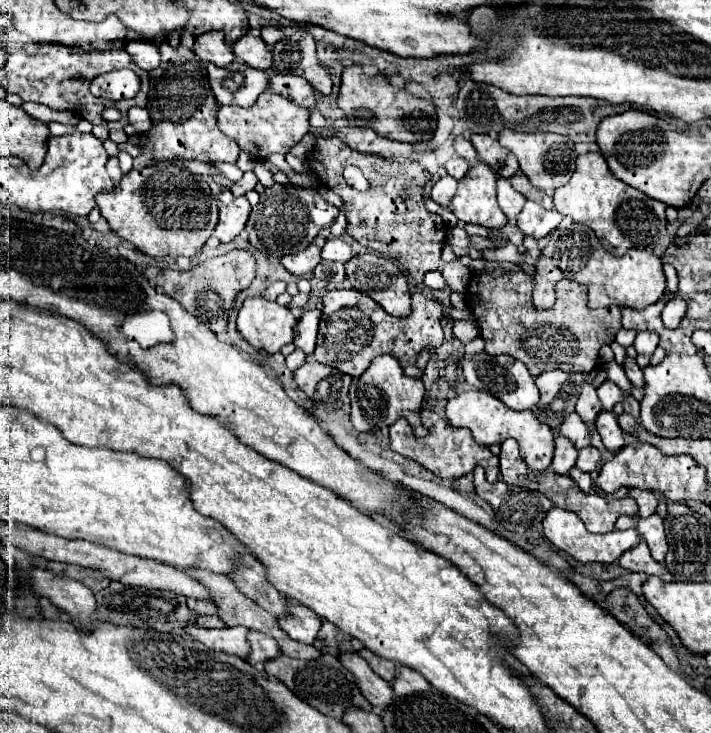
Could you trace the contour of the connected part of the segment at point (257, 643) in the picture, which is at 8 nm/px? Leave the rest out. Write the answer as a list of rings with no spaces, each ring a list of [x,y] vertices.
[[[250,631],[248,633],[248,641],[252,645],[252,655],[248,657],[248,661],[254,665],[256,661],[268,661],[268,659],[276,659],[280,655],[280,649],[278,649],[278,643],[264,635],[264,633],[256,633],[256,631]]]

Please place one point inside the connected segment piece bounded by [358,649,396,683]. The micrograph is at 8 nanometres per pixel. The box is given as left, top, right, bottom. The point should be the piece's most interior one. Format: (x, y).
(386, 669)

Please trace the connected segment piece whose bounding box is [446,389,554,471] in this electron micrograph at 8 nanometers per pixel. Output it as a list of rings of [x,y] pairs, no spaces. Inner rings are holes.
[[[464,391],[446,403],[446,415],[448,423],[454,427],[466,427],[472,431],[474,441],[478,445],[490,447],[490,445],[500,445],[506,437],[514,437],[520,445],[520,453],[524,461],[528,463],[530,469],[542,471],[550,467],[552,455],[554,455],[554,435],[546,427],[546,423],[540,423],[532,411],[512,411],[500,399],[494,395],[482,393],[482,391]]]

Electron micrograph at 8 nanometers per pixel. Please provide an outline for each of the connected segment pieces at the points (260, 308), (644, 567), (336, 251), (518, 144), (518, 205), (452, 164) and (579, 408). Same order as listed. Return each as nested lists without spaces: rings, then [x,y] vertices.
[[[250,297],[244,301],[244,305],[240,307],[236,325],[240,335],[254,347],[254,349],[266,349],[268,353],[278,353],[284,345],[292,343],[292,335],[294,335],[294,325],[298,323],[298,319],[292,315],[292,311],[288,307],[278,305],[276,301],[266,301],[264,297]]]
[[[642,541],[640,545],[636,545],[634,549],[628,549],[622,557],[620,557],[620,565],[628,571],[642,571],[646,575],[658,575],[662,581],[670,581],[672,575],[668,573],[668,569],[662,563],[656,563],[650,557],[648,545]]]
[[[340,237],[328,239],[328,241],[326,241],[326,245],[322,247],[322,259],[326,259],[326,261],[340,261],[340,263],[348,263],[352,257],[354,257],[352,247],[350,247],[344,239],[340,239]]]
[[[504,129],[500,133],[500,145],[512,151],[520,163],[522,173],[530,179],[530,183],[542,191],[554,191],[570,181],[574,171],[574,143],[566,135],[556,133],[516,133],[512,129]]]
[[[498,177],[498,205],[510,221],[514,221],[520,215],[524,203],[526,203],[526,199],[518,191],[512,191],[512,187],[506,179]]]
[[[452,157],[452,159],[444,165],[444,169],[448,171],[450,177],[454,177],[454,179],[460,181],[460,179],[466,175],[466,171],[470,169],[470,163],[464,161],[464,159],[460,159],[460,157]]]
[[[584,383],[582,391],[580,391],[580,397],[578,397],[578,403],[576,403],[576,413],[586,423],[594,423],[600,409],[602,409],[602,403],[600,403],[600,399],[596,395],[596,389],[590,383]]]

